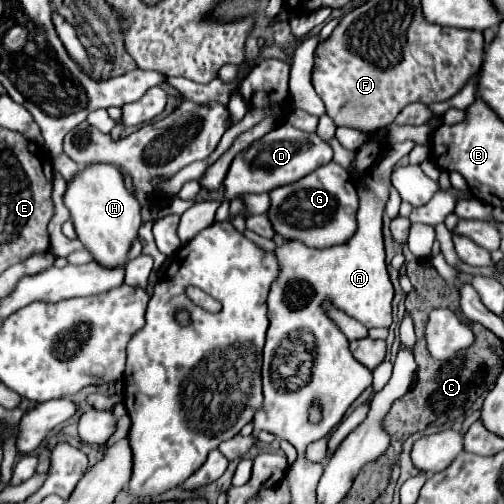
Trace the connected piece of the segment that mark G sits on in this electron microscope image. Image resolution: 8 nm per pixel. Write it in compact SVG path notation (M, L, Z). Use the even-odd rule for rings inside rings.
M329 162L289 186L275 188L271 192L269 220L283 238L301 240L311 246L335 246L353 236L357 206L357 190L349 172L337 162Z

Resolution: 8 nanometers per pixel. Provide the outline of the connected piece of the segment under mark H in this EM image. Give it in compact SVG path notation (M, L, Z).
M101 162L87 164L67 184L63 202L71 212L77 238L85 244L85 248L99 264L111 268L127 262L127 252L131 248L131 242L137 238L137 228L141 226L141 206L133 192L127 188L125 176L117 166Z

